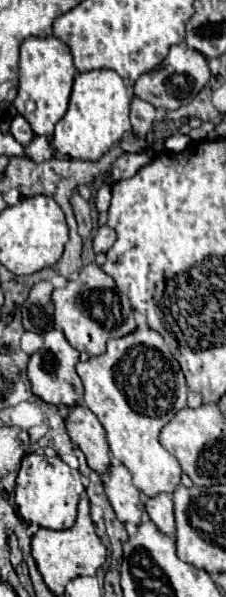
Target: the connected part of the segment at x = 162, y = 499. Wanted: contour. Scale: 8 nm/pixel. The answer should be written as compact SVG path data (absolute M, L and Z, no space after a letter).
M160 493L146 501L146 513L156 523L158 531L162 535L176 537L176 521L174 521L174 503L172 497L166 493Z

